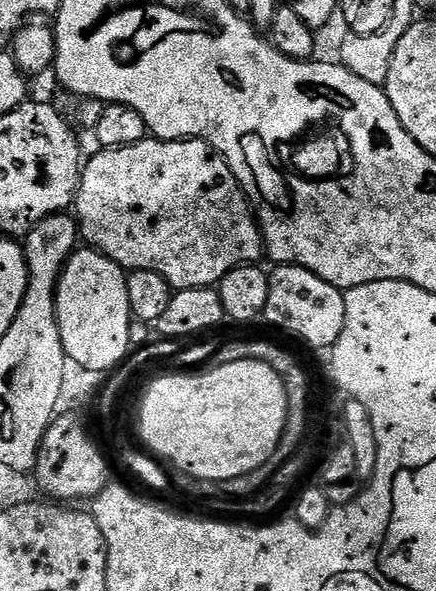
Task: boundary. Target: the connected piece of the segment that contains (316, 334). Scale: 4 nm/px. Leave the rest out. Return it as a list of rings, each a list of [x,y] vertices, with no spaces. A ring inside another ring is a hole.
[[[283,264],[269,272],[267,306],[263,313],[263,320],[267,323],[306,340],[313,348],[329,350],[339,334],[343,334],[346,318],[345,292],[331,286],[331,282],[323,282],[323,278],[311,274],[311,270],[294,264]]]

